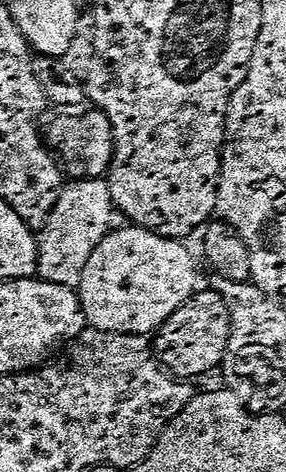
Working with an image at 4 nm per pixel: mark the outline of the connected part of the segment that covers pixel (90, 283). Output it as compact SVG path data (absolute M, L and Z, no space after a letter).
M144 227L112 230L97 245L78 285L88 324L109 333L154 336L181 308L192 302L199 267L186 242L166 239Z

